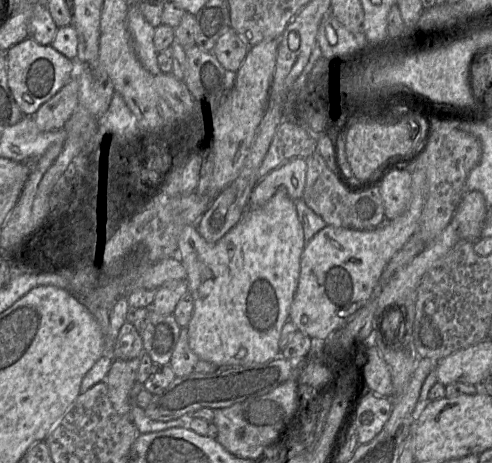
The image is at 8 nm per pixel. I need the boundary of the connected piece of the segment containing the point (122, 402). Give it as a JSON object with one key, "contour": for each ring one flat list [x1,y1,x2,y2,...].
{"contour":[[140,358,129,361,113,360,113,364,106,376,109,399,114,409,121,416,130,416,130,391,137,381]]}

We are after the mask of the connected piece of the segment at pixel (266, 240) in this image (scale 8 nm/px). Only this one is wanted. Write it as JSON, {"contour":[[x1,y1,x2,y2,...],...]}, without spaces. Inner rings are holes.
{"contour":[[279,186,276,193,260,208,248,208,239,222,232,227,216,243,206,242,198,233,196,225,186,225,179,234,177,249,174,256,186,270,186,282,188,293,193,298,194,309,191,320,187,326,190,349,202,360,211,362,218,367,243,366,250,364,262,364,276,358,279,350,279,339,283,325,289,320,290,307,298,285,300,275,300,258,305,247,303,228,298,219,294,201,288,196,284,186]]}

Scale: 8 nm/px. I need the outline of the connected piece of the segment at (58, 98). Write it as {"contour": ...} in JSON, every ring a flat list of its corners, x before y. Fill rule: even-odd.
{"contour":[[72,60,72,62,73,62,73,70,71,71,71,78,68,80,68,82,51,99,43,103,35,114,33,114,32,116,24,116,24,117,33,117,38,129,41,132,59,130,63,128,65,122,70,118,70,116,78,106,79,76,83,70,83,63,86,62,77,60]]}

